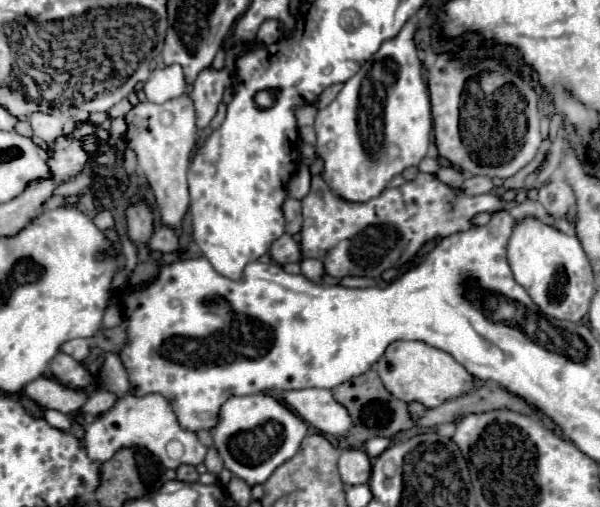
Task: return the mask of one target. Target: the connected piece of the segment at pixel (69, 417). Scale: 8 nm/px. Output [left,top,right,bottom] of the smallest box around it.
[43,410,83,432]

